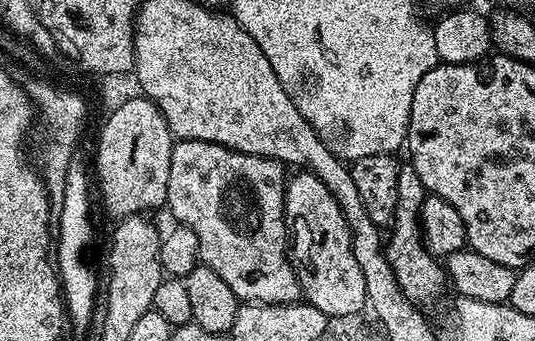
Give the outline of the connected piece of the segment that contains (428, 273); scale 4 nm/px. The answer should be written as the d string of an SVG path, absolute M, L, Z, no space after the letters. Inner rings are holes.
M411 165L402 166L397 186L397 208L393 214L391 230L387 235L387 246L384 248L385 256L389 259L395 275L395 281L399 283L405 296L418 305L425 305L428 299L439 298L441 290L447 287L446 272L433 252L425 246L425 237L419 222L421 206L426 194L423 181L419 181L419 173L415 173Z

